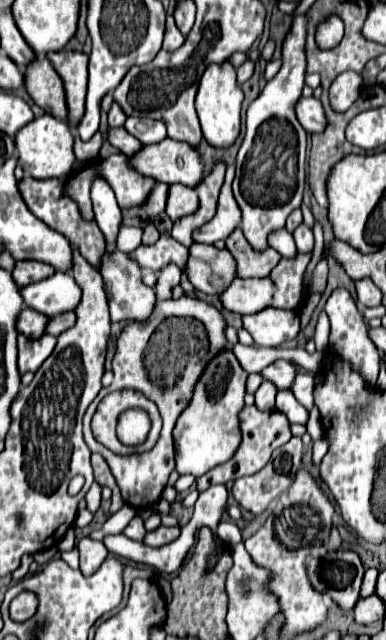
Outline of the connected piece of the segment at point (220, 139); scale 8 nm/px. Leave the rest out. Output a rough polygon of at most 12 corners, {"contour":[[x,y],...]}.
{"contour":[[230,62],[204,70],[196,112],[212,146],[238,138],[244,94]]}

